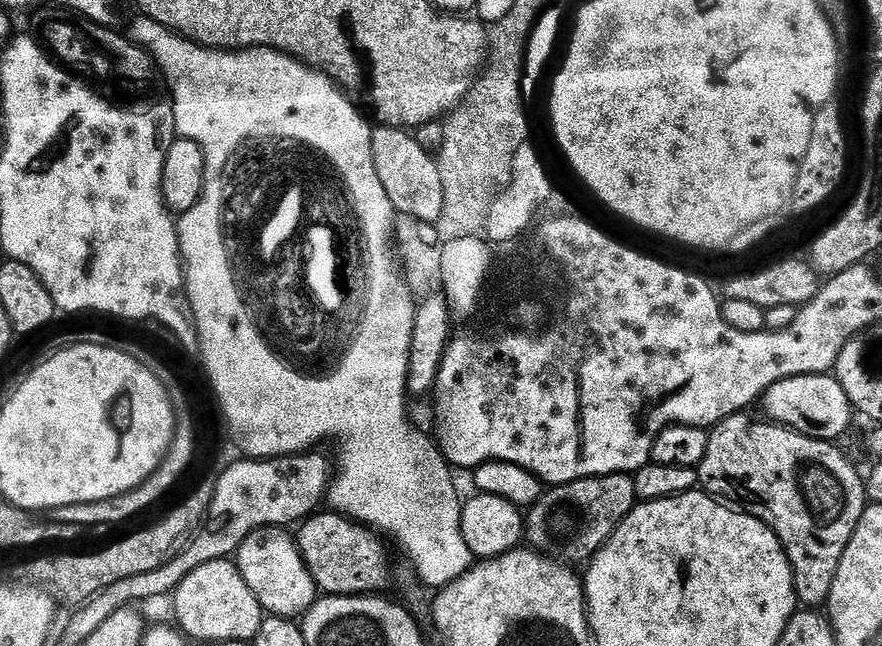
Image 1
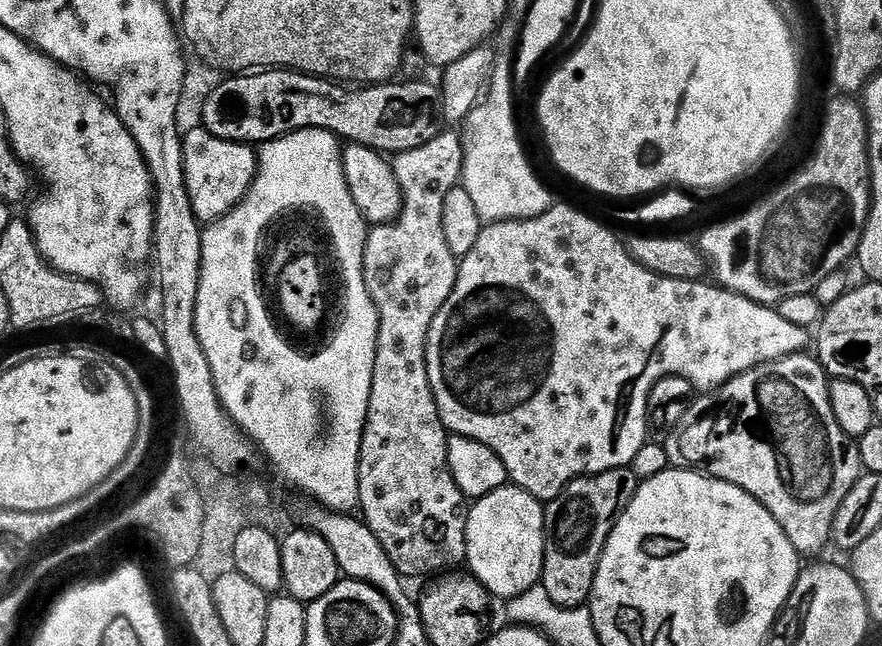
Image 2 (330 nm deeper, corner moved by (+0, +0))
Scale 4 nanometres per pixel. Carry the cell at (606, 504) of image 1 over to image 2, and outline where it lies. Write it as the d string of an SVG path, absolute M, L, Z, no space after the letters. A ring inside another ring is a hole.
M631 467L606 470L597 476L579 476L544 504L544 569L540 584L563 608L587 605L598 562L616 519L634 498L638 481Z

